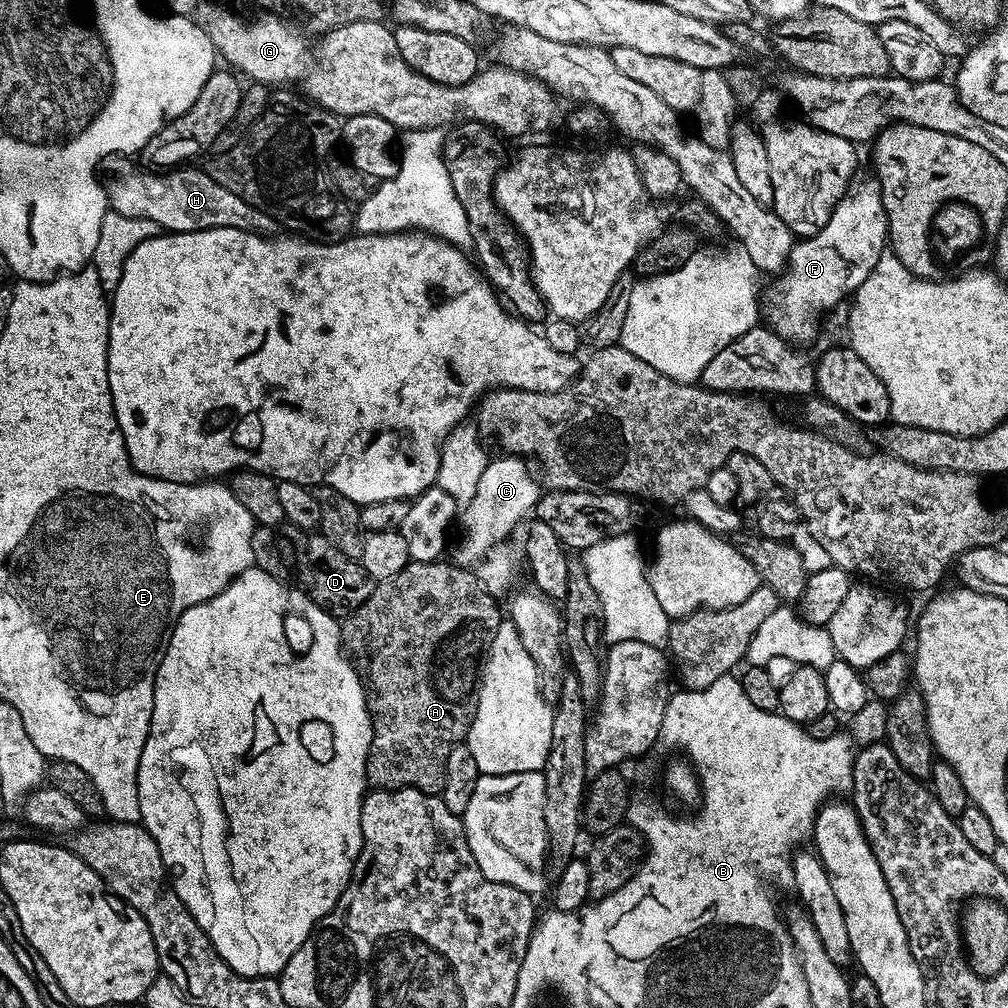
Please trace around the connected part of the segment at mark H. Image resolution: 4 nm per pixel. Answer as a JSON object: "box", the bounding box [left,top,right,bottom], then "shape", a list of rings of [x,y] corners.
{"box":[106,154,278,234],"shape":[[[117,154],[107,161],[108,184],[106,180],[106,199],[109,209],[129,218],[149,219],[156,222],[159,229],[168,232],[197,232],[207,228],[237,228],[247,232],[272,234],[278,225],[273,216],[250,206],[234,190],[218,186],[207,171],[192,166],[176,166],[161,174],[147,167],[139,168],[135,159]]]}

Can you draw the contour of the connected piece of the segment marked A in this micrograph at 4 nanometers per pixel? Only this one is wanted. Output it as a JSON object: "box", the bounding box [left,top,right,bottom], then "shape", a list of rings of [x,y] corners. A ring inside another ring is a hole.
{"box":[340,562,502,794],"shape":[[[409,562],[404,569],[399,570],[398,574],[392,578],[386,578],[384,581],[377,583],[373,587],[370,598],[366,598],[366,602],[362,602],[362,606],[358,606],[358,610],[351,612],[349,616],[343,617],[342,627],[340,630],[340,639],[344,646],[344,651],[349,660],[352,661],[352,668],[358,674],[358,678],[362,682],[364,687],[364,697],[368,703],[368,713],[372,719],[372,741],[370,742],[370,750],[368,751],[368,757],[366,758],[366,774],[368,775],[367,783],[376,790],[391,790],[394,788],[416,788],[420,792],[431,792],[433,794],[439,793],[444,784],[444,771],[447,766],[447,758],[450,756],[450,752],[454,750],[456,746],[467,737],[470,726],[472,725],[472,719],[476,713],[476,694],[478,691],[478,685],[480,682],[480,673],[482,671],[482,661],[487,653],[489,646],[494,642],[494,634],[498,634],[498,626],[502,619],[502,608],[498,605],[497,597],[490,595],[485,588],[482,587],[479,575],[475,571],[467,570],[465,567],[457,566],[455,563],[449,562]]]}

